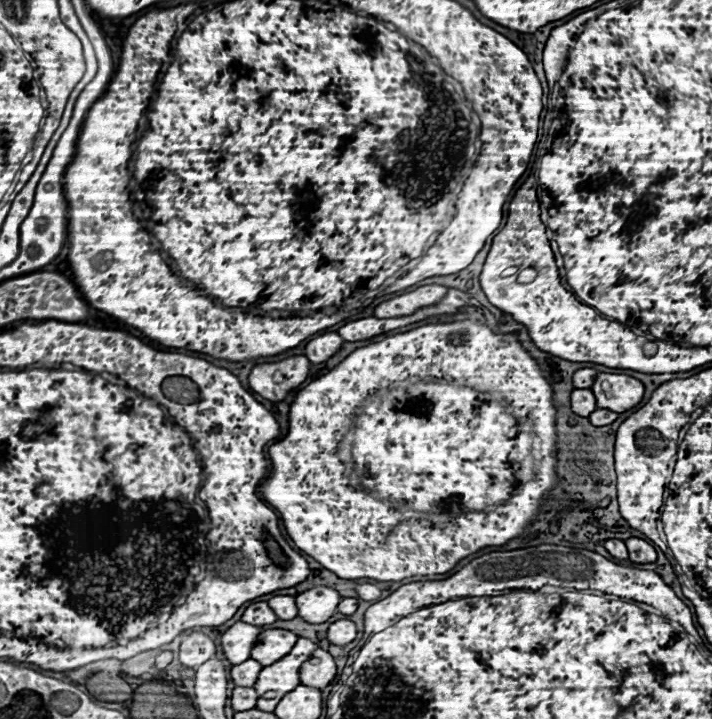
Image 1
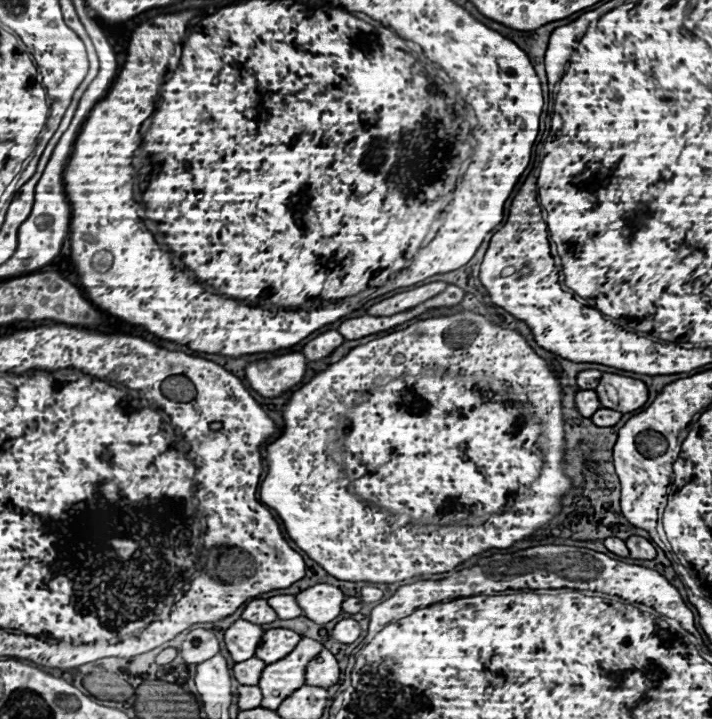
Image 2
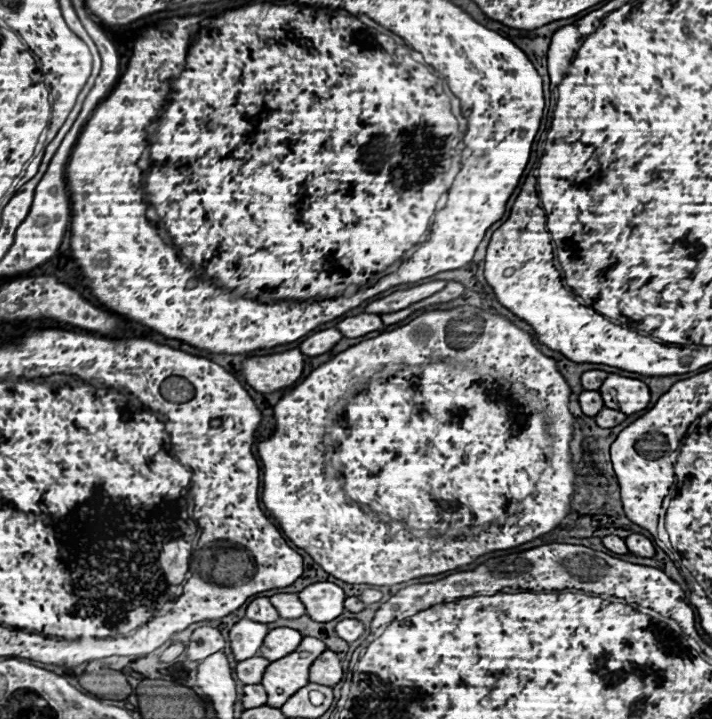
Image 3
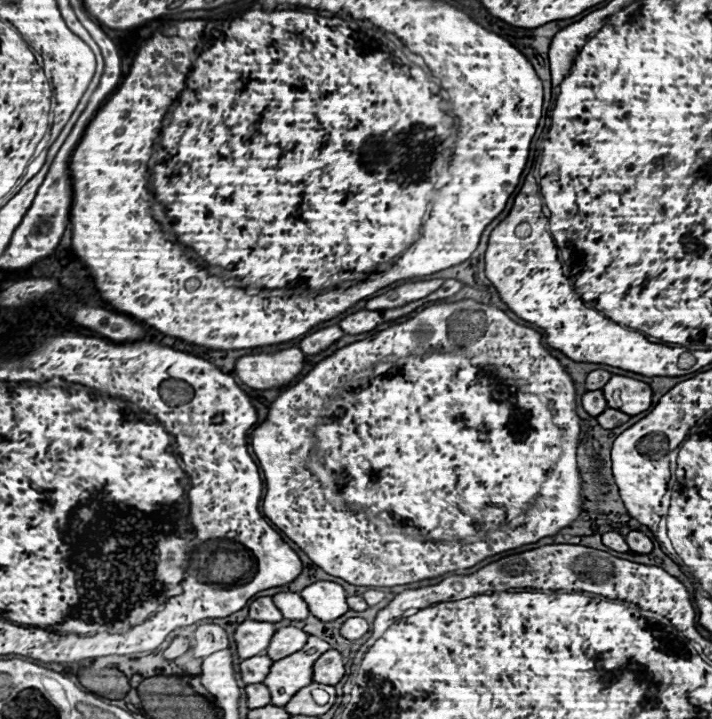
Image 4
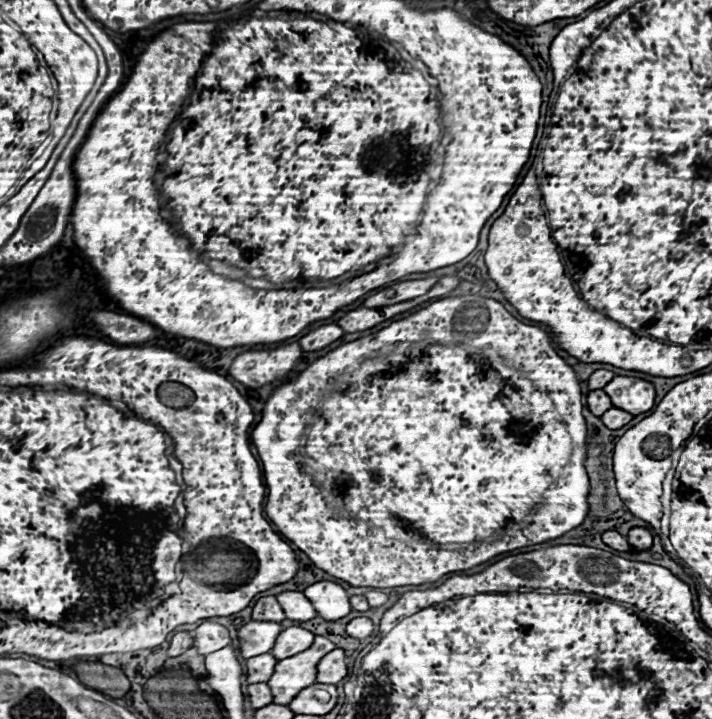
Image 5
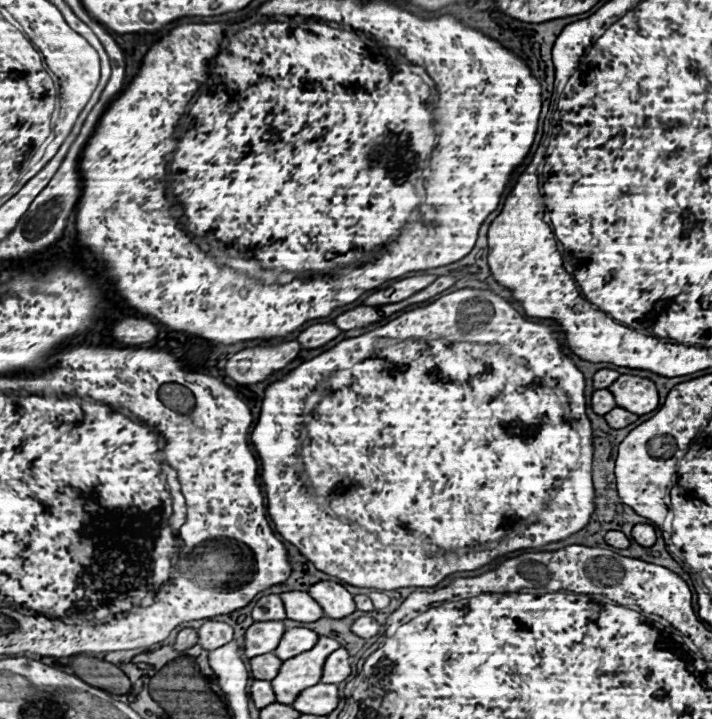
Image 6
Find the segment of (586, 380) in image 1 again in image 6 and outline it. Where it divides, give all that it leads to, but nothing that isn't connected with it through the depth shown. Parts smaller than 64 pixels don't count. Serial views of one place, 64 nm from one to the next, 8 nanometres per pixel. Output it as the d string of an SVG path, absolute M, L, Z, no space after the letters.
M602 368L602 370L598 370L596 374L594 374L594 388L604 389L608 388L610 384L614 384L614 380L618 380L618 372L616 370L608 370L608 368Z

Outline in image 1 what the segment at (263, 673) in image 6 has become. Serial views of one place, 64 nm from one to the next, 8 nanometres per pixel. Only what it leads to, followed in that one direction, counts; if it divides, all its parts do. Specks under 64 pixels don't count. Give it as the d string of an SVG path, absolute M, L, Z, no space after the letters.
M246 660L230 668L230 678L234 680L236 686L254 686L260 668L262 664L254 664L254 660Z

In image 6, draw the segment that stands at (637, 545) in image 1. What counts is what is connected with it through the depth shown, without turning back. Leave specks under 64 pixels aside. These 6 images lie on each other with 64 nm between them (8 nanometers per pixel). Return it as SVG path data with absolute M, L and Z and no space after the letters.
M636 524L632 530L632 538L640 546L652 546L656 542L656 528L650 524Z

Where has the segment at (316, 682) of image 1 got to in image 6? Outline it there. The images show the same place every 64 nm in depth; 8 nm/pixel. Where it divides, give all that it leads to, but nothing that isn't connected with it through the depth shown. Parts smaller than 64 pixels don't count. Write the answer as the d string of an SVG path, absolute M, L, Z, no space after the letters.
M338 648L338 650L334 650L334 652L326 658L322 682L340 684L342 680L346 680L346 678L350 676L350 672L352 672L352 666L350 666L348 650L346 650L346 648Z

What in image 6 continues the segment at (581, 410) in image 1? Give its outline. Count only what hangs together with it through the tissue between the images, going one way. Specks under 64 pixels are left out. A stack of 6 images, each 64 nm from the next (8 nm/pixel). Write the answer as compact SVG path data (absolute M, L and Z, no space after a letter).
M596 390L594 394L592 394L592 410L596 412L596 414L600 414L600 416L604 416L606 412L610 412L610 408L616 408L618 404L616 404L616 400L614 400L614 396L612 396L612 392L610 390Z

